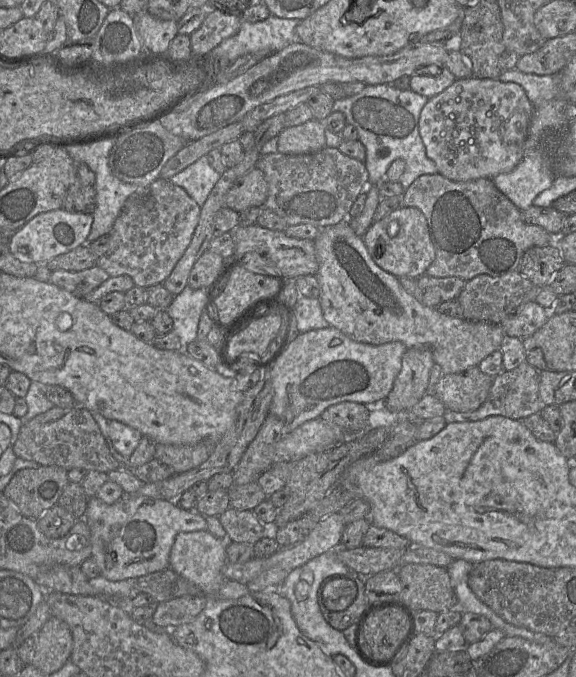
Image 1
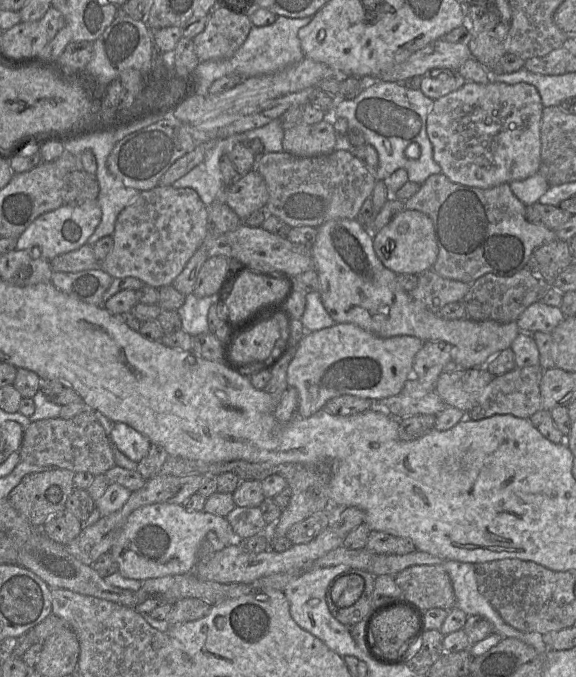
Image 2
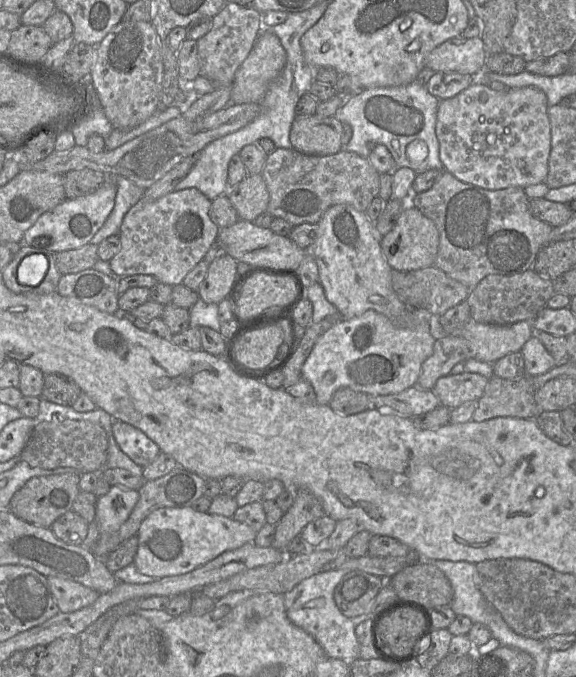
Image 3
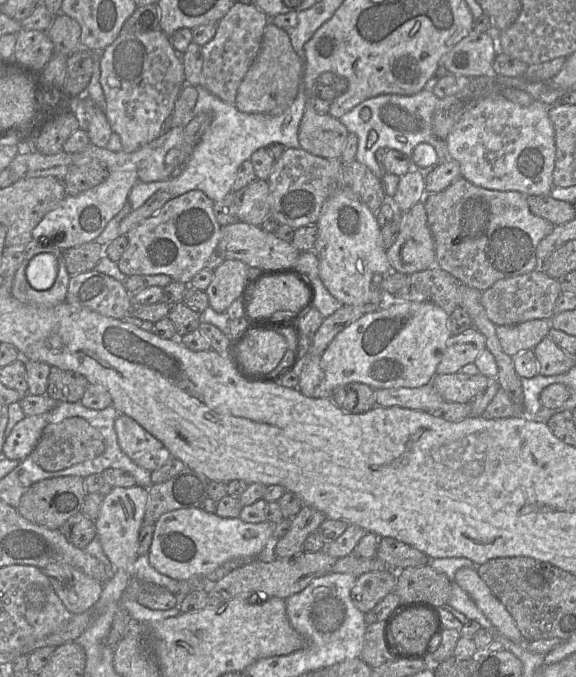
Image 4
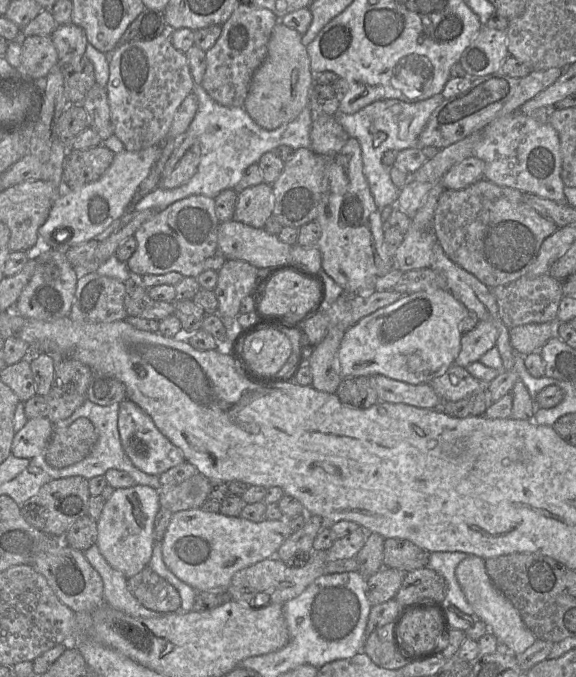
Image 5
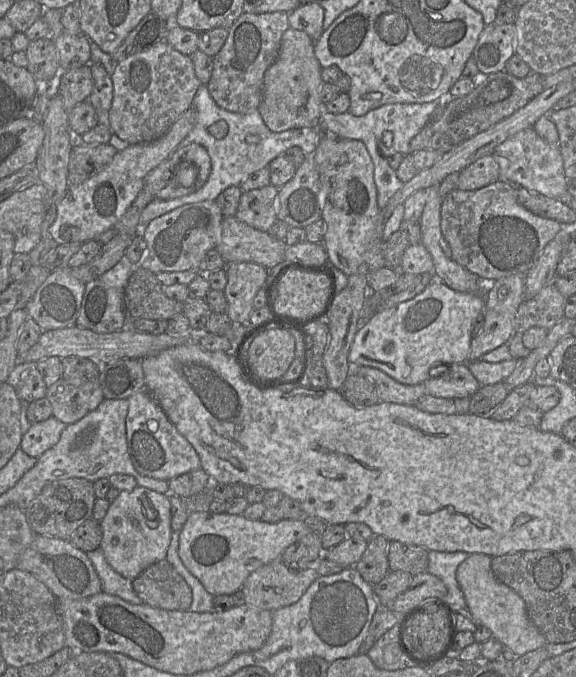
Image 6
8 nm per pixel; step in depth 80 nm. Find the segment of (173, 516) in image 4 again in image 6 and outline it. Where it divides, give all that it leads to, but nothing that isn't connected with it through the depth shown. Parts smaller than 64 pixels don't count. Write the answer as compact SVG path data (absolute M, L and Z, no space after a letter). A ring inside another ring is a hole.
M191 512L180 532L178 555L210 594L234 594L253 571L279 560L288 546L310 532L303 518L268 523L226 512Z

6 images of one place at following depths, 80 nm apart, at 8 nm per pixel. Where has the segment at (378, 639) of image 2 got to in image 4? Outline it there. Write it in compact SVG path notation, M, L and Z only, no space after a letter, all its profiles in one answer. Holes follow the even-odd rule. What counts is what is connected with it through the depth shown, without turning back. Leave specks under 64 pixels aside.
M411 609L400 614L390 625L388 638L393 651L420 652L428 648L438 631L438 620L433 611Z

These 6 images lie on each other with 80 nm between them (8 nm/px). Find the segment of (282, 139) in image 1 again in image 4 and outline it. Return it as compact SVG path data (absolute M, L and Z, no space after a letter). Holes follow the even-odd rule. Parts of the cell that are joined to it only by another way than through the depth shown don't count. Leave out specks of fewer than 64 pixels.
M306 103L298 128L300 148L318 157L340 158L348 135L346 127L327 114L317 113Z

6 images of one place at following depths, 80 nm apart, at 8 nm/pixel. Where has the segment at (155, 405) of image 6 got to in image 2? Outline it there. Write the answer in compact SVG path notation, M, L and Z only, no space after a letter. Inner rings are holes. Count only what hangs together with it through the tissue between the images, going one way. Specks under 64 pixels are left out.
M114 422L111 436L118 449L129 459L140 462L149 451L150 440L126 423Z

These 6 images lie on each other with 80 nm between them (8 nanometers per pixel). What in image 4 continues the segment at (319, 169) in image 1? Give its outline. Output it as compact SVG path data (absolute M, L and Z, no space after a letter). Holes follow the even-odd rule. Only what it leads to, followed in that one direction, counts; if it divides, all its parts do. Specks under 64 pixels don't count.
M286 148L275 161L267 179L270 192L271 214L281 225L294 230L316 225L323 205L339 188L349 188L375 213L385 203L381 180L357 160L344 163L340 158L327 159L306 152L301 148Z

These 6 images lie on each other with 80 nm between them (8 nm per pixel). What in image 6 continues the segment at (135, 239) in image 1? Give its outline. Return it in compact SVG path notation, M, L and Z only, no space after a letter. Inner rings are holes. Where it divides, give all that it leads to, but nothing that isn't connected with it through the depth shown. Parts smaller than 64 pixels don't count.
M206 200L180 206L153 219L143 233L147 248L141 267L153 273L198 270L204 255L219 242L223 218L217 202Z

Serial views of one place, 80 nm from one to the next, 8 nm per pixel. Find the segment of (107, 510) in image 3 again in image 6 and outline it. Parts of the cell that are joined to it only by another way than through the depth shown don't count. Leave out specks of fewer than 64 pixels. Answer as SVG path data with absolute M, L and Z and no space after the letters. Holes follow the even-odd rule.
M139 485L130 491L120 491L100 522L100 548L109 565L120 575L133 580L150 565L164 560L172 537L171 520L169 495Z

